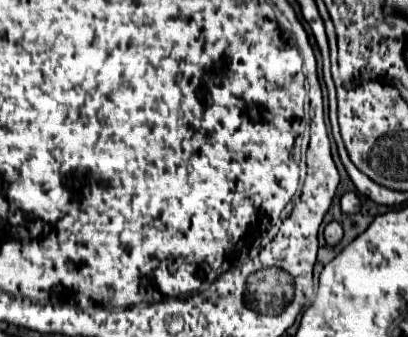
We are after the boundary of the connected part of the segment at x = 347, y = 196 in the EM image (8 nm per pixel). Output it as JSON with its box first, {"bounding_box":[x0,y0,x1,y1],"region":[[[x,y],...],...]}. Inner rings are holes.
{"bounding_box":[342,193,360,215],"region":[[[344,193],[342,197],[342,211],[348,215],[354,215],[360,211],[360,199],[356,197],[356,193]]]}

